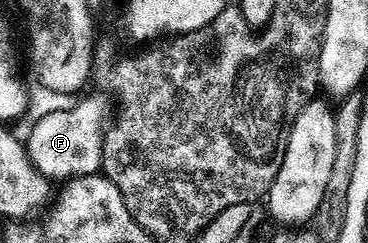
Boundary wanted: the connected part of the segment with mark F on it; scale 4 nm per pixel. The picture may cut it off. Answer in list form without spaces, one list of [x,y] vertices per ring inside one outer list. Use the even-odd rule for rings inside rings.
[[[80,98],[73,109],[68,111],[58,111],[48,115],[38,116],[34,120],[27,139],[25,135],[25,146],[27,156],[31,159],[31,164],[40,171],[49,181],[66,181],[77,175],[94,175],[103,166],[103,132],[104,125],[103,111],[99,108],[99,103],[95,99]]]

